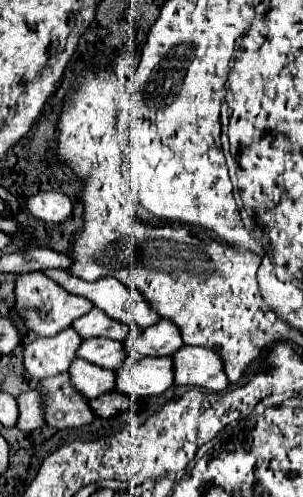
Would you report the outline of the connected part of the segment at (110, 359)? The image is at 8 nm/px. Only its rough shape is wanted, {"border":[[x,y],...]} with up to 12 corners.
{"border":[[85,339],[77,357],[103,369],[121,367],[122,342]]}

